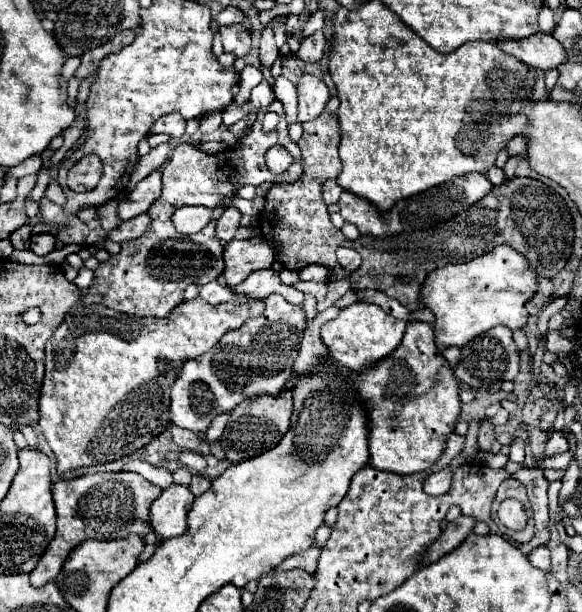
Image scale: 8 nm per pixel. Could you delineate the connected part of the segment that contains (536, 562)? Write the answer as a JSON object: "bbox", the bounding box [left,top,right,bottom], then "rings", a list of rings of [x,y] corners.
{"bbox":[528,548,550,572],"rings":[[[536,548],[534,552],[528,554],[528,562],[534,568],[540,568],[544,572],[550,572],[550,550],[548,548]]]}

